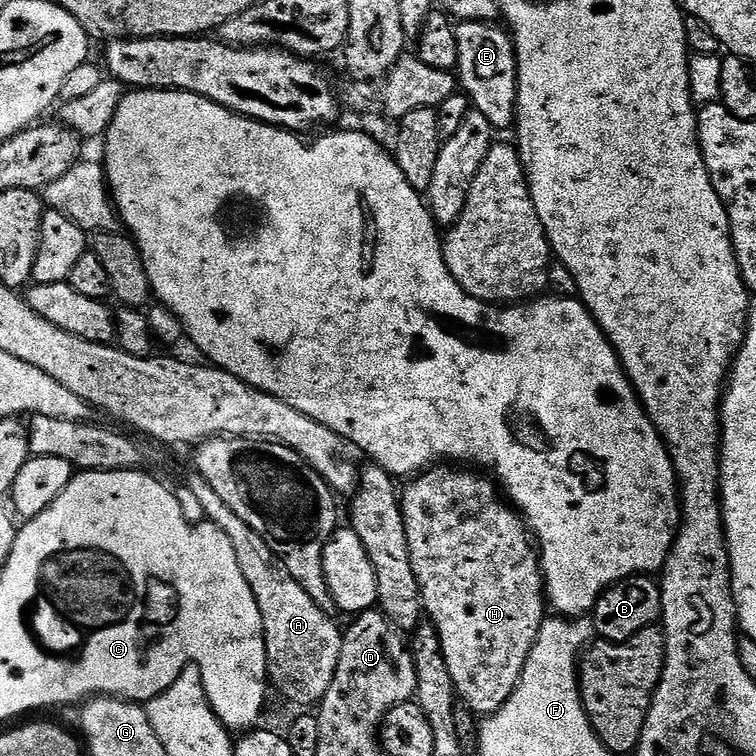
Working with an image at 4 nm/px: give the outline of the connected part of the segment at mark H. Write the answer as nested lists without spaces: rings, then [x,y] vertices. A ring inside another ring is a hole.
[[[464,466],[429,467],[415,478],[409,479],[405,483],[408,484],[405,488],[403,485],[402,495],[400,496],[400,513],[404,515],[406,542],[410,550],[410,562],[414,570],[414,578],[420,587],[422,608],[427,619],[438,630],[438,638],[442,642],[442,654],[446,658],[446,666],[452,675],[452,685],[455,686],[457,697],[462,701],[463,707],[468,708],[472,713],[485,717],[500,709],[512,697],[512,692],[518,686],[520,675],[526,666],[530,650],[540,632],[540,625],[546,619],[546,613],[544,613],[544,608],[546,612],[546,597],[544,595],[544,575],[540,570],[538,548],[529,533],[528,525],[524,523],[519,512],[513,510],[501,499],[498,495],[497,485],[487,475],[484,475],[484,477],[479,476],[479,474],[484,475],[479,471],[469,470]]]

